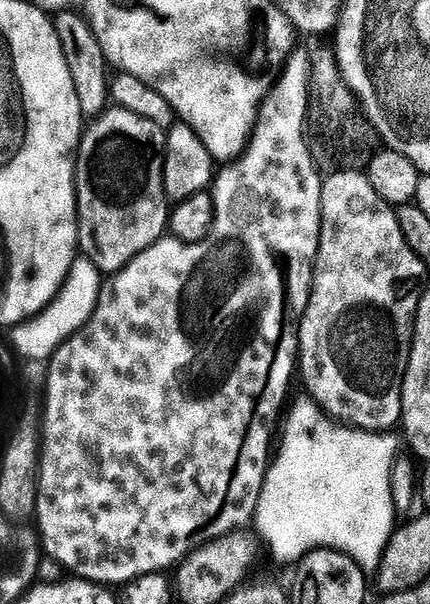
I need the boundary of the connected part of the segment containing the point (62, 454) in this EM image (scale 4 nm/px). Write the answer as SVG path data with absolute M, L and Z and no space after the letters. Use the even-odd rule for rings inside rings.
M213 201L211 209L213 226L206 237L197 243L199 254L195 267L193 265L193 248L190 245L185 244L184 241L180 241L178 245L163 245L160 241L156 241L147 251L143 251L145 257L141 255L141 261L137 261L137 265L133 265L133 269L130 269L128 266L123 267L102 284L101 294L91 319L74 337L69 338L65 344L57 348L52 360L48 363L47 396L43 401L43 424L40 426L42 431L42 451L37 470L37 503L35 512L37 525L35 524L35 529L39 534L40 548L45 548L43 550L44 556L57 560L70 574L86 581L96 581L106 587L121 587L128 582L134 581L136 577L142 577L148 573L169 571L169 568L172 570L174 567L180 566L181 562L185 560L191 551L190 539L193 531L197 527L201 527L209 519L209 515L213 515L217 511L217 507L221 505L223 495L227 493L227 487L231 485L229 477L235 477L235 471L239 470L239 461L242 461L245 445L248 445L249 434L253 433L254 429L254 427L247 427L249 411L237 411L239 405L233 405L233 403L231 403L231 409L225 411L225 403L227 401L225 401L225 397L221 393L205 393L205 377L233 377L235 375L233 381L241 389L247 389L247 385L249 385L247 381L253 379L253 385L257 389L257 385L265 381L267 369L273 369L273 365L277 365L277 349L281 349L281 341L285 341L285 333L277 333L277 317L273 317L273 297L277 297L277 293L269 293L269 277L263 277L265 289L261 289L263 285L261 285L259 271L241 269L239 273L235 273L237 267L251 267L249 259L233 261L233 257L235 259L237 257L245 257L241 249L257 249L257 237L253 237L253 241L245 241L245 229L249 229L249 225L241 225L241 221L237 221L237 213L233 213L233 209L237 209L237 201L225 201L225 217L221 217L221 213L217 212L218 209L221 209L221 201ZM177 291L182 291L181 303L187 303L187 299L199 300L203 315L208 313L209 305L227 305L241 291L263 291L267 301L269 301L269 305L265 305L263 331L261 331L259 341L255 341L255 343L251 343L247 347L241 347L239 353L231 353L231 367L229 367L229 371L205 371L205 373L179 373L179 375L173 375L173 371L169 371L169 357L183 357L183 351L187 351L187 347L189 347L187 341L181 339L181 329L185 325L179 325Z

